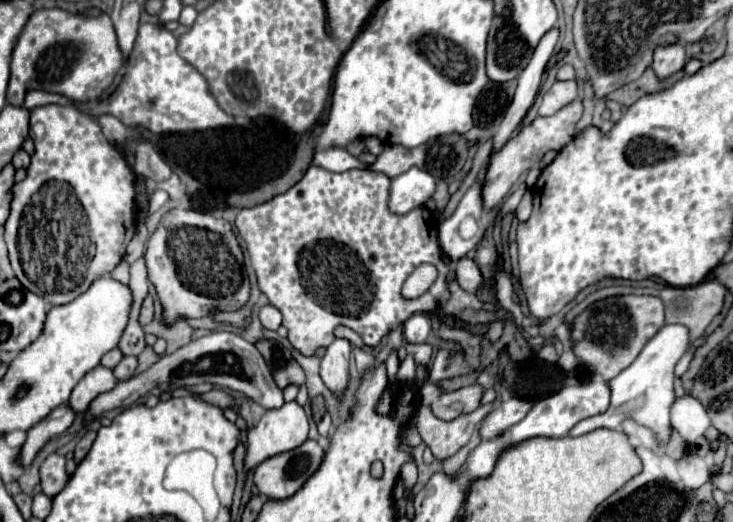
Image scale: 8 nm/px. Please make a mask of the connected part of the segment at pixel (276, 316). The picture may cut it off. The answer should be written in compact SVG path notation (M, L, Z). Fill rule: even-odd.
M266 305L266 307L260 309L260 323L262 323L262 327L266 327L270 331L278 331L278 327L282 323L282 315L276 307Z

